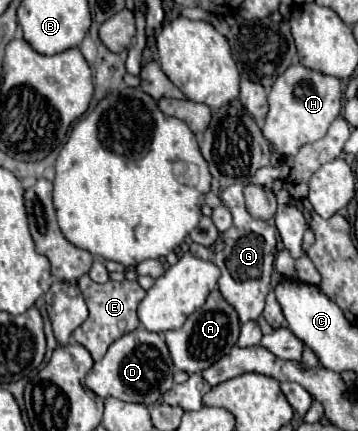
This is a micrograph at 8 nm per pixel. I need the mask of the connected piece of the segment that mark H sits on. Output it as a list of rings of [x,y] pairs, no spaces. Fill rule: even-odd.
[[[300,63],[290,65],[272,85],[268,93],[268,115],[262,127],[264,137],[282,155],[294,155],[302,145],[322,139],[330,123],[340,115],[342,109],[342,81],[320,71],[312,71]]]

